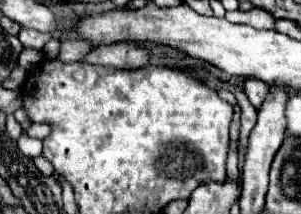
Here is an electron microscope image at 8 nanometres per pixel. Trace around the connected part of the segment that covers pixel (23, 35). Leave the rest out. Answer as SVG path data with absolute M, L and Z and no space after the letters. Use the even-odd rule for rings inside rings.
M21 30L19 32L19 40L23 44L23 48L33 48L33 50L43 50L43 46L47 44L47 40L51 38L51 34L41 34L37 30Z

